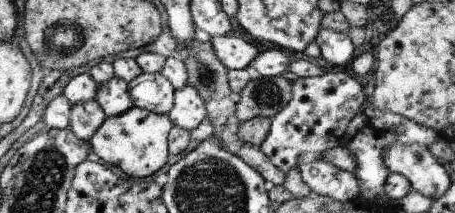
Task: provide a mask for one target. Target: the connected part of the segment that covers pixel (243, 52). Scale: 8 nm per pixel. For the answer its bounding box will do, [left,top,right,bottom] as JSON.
[211,33,258,69]

